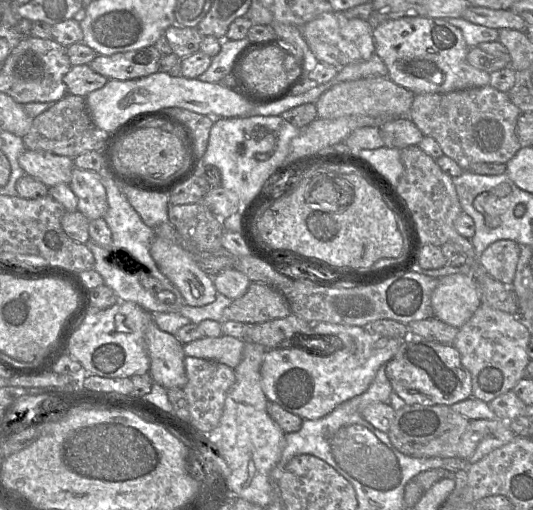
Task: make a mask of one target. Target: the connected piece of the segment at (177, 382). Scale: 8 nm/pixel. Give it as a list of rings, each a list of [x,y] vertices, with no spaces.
[[[153,319],[145,331],[145,343],[153,381],[165,389],[183,389],[187,383],[184,344],[175,335],[160,330]]]

